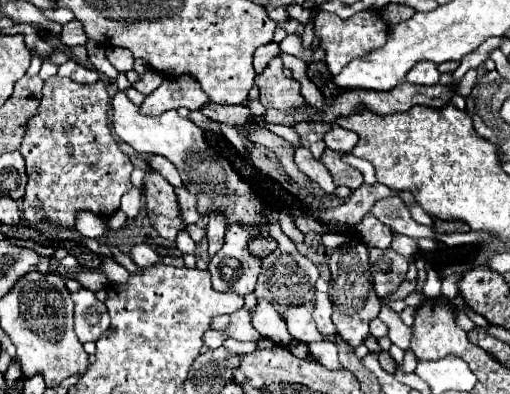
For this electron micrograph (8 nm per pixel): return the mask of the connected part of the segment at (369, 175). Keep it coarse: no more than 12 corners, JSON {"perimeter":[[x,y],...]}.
{"perimeter":[[348,154],[342,161],[360,170],[364,182],[377,182],[374,167],[367,160]]}

